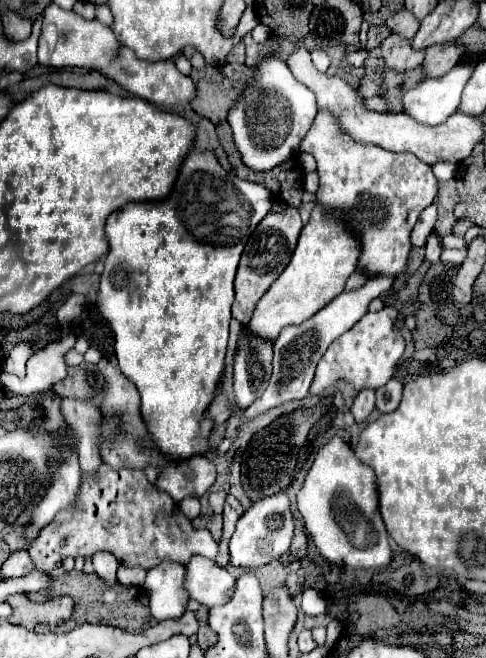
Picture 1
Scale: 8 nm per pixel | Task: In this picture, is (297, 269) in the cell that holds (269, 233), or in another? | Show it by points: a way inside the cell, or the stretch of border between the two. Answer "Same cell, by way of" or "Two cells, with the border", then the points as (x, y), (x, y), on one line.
Two cells, with the border (256, 305), (290, 263), (303, 226)

